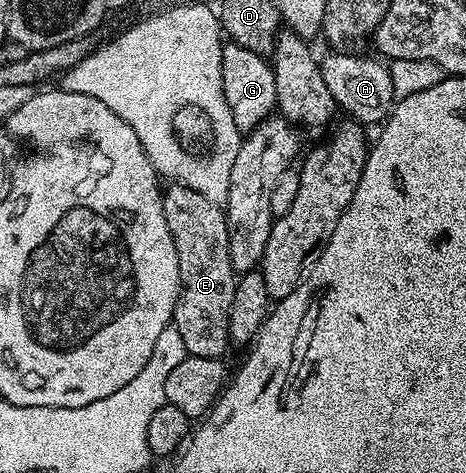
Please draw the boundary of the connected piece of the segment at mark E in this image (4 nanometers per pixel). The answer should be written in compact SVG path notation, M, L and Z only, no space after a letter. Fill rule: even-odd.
M176 182L164 189L161 197L163 214L167 218L167 230L175 242L179 258L179 294L171 321L179 330L183 346L190 356L221 358L231 348L229 315L231 298L235 298L237 276L231 266L229 249L229 224L225 220L224 207L212 204L199 190Z

